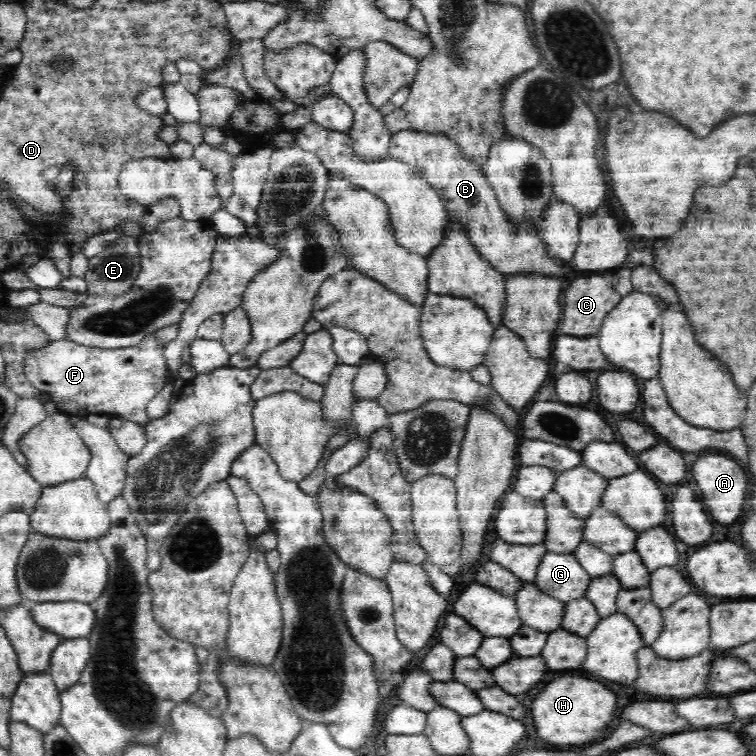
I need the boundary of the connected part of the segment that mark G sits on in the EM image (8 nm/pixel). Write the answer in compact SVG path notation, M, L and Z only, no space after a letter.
M548 551L536 572L534 584L544 594L567 603L584 597L592 579L573 552L556 554Z

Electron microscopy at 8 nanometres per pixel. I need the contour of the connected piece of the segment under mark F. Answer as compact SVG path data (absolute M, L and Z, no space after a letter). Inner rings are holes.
M154 334L144 338L138 346L126 349L84 346L68 338L51 341L44 348L28 352L24 358L24 374L32 387L48 395L65 415L117 416L145 427L150 421L148 404L168 382L164 345Z

